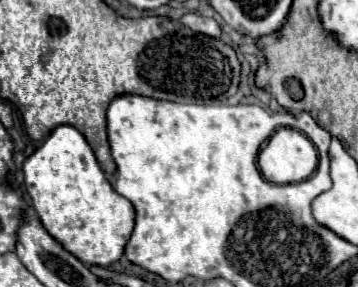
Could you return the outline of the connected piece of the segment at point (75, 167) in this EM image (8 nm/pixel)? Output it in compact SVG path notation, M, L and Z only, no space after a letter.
M60 125L56 127L50 137L44 141L40 149L36 149L22 165L24 173L24 187L32 201L32 207L38 213L38 219L42 221L44 229L74 257L78 257L86 265L100 265L108 267L116 263L126 247L126 241L130 239L130 233L134 229L134 207L130 201L126 201L122 195L114 193L112 185L104 177L104 171L100 169L90 145L82 137L78 129L72 125Z

